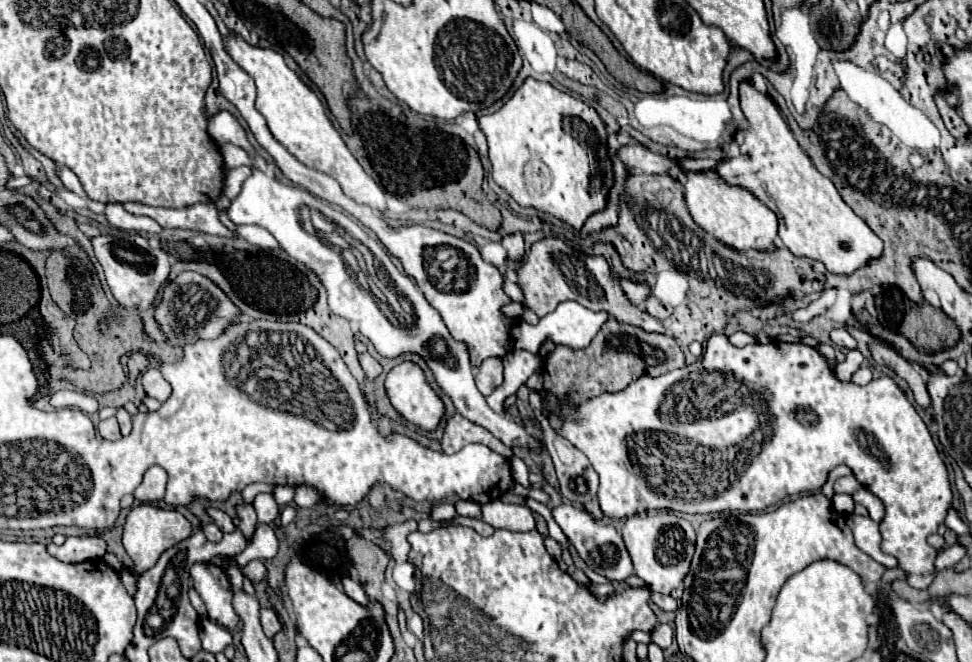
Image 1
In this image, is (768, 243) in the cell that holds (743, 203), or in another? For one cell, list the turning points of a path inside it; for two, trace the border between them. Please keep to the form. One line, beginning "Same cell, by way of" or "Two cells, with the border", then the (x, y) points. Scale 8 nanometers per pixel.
Same cell, by way of (753, 225)

